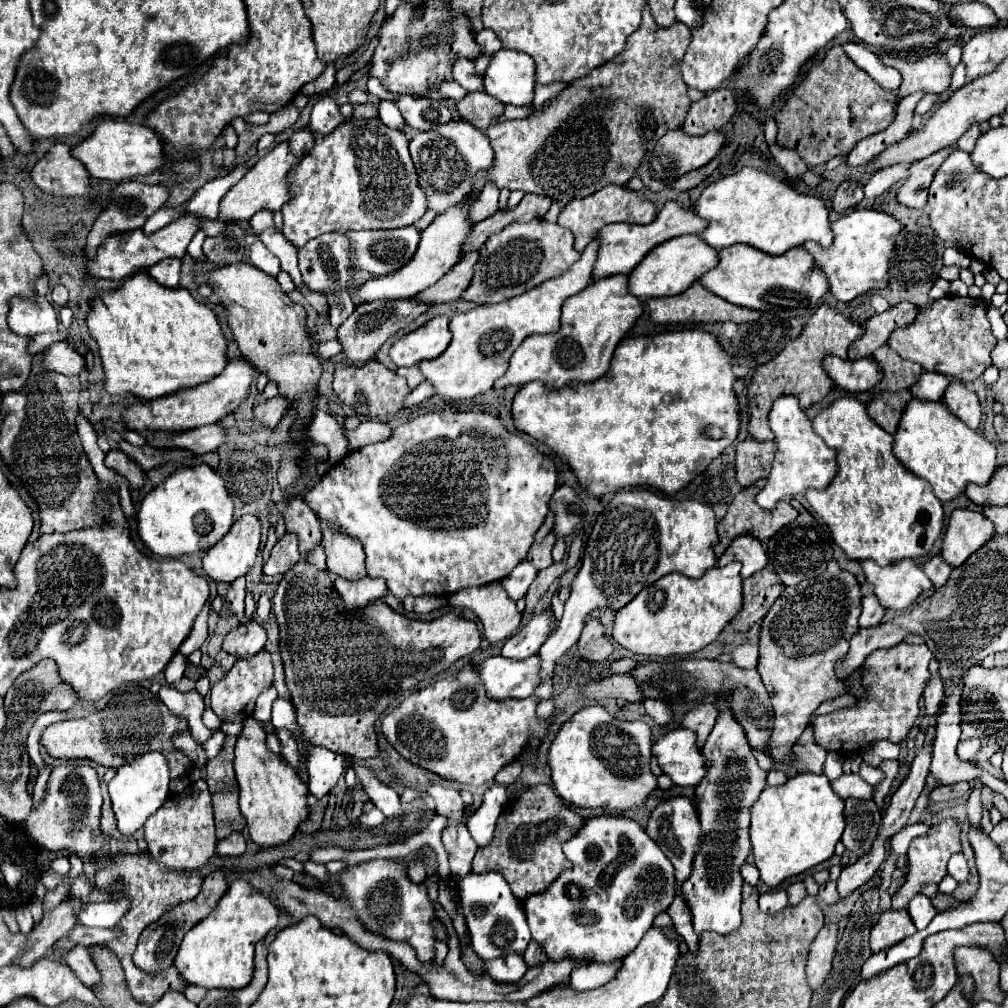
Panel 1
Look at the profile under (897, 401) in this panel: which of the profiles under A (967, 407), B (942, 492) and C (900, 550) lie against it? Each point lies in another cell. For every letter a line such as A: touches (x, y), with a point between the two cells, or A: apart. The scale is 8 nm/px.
A: apart
B: touches (901, 414)
C: touches (875, 421)

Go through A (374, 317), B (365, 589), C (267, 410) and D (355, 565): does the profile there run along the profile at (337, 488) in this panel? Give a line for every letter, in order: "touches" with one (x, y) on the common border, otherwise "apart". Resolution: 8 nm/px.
A: apart
B: touches (379, 577)
C: apart
D: touches (349, 537)

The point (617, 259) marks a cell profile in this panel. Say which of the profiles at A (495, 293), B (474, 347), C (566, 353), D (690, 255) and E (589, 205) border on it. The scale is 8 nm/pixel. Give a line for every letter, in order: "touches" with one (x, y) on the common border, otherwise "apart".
A: apart
B: touches (595, 258)
C: touches (609, 276)
D: touches (658, 245)
E: touches (627, 223)

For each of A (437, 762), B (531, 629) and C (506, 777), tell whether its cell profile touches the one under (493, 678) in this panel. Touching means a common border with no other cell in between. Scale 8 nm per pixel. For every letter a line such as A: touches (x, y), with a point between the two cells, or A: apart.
A: touches (485, 692)
B: touches (517, 660)
C: apart

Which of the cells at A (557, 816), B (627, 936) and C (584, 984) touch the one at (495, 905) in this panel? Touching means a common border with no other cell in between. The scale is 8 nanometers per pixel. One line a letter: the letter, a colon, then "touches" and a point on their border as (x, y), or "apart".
A: touches (503, 879)
B: touches (526, 921)
C: apart

